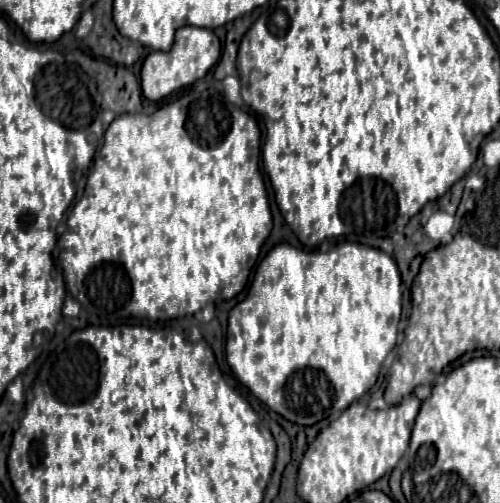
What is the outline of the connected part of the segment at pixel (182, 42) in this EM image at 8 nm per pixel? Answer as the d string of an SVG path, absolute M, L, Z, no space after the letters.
M196 26L180 28L176 32L176 40L170 52L150 52L146 56L140 74L144 98L150 102L160 102L170 94L174 94L176 90L194 84L196 80L208 74L208 70L218 62L218 58L220 58L220 40L212 30Z

